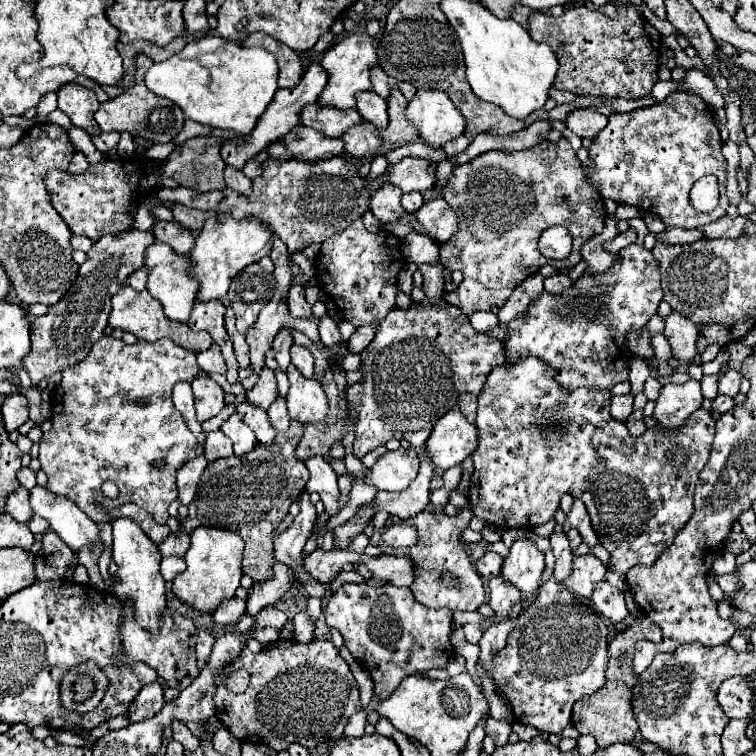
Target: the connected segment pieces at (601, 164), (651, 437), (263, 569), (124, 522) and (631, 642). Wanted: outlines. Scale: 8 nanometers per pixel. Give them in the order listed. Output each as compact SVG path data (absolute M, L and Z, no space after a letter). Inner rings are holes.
M676 91L670 93L662 103L656 103L652 107L642 107L630 113L612 113L608 117L608 125L598 133L598 137L594 137L594 143L590 147L592 161L584 171L604 199L634 205L640 211L650 211L658 215L666 227L696 229L712 221L718 221L720 217L726 215L728 207L728 197L724 193L726 159L720 149L722 149L720 133L714 123L714 117L708 115L708 105L696 95ZM704 175L716 175L720 183L720 205L710 213L698 213L690 205L690 189Z
M522 357L514 363L494 367L478 395L476 427L480 445L472 455L474 473L468 495L472 513L488 525L512 529L538 527L554 519L562 495L570 493L574 499L584 501L600 545L612 555L612 567L618 573L626 573L638 563L652 565L692 517L694 487L700 469L710 457L716 421L710 411L698 409L674 433L664 435L660 427L650 427L644 435L632 437L622 421L612 419L610 397L610 391L598 391L594 387L580 387L578 391L558 387L554 383L554 371L534 357ZM674 443L682 443L690 453L684 467L674 467L666 461L666 453Z
M290 421L288 431L276 433L276 439L270 447L256 443L254 451L246 455L232 455L228 459L208 463L198 483L198 493L188 505L190 513L182 521L186 533L192 533L200 525L236 531L246 543L242 571L258 583L268 581L274 575L272 531L284 519L290 505L300 497L308 481L308 469L304 461L296 459L294 455L300 437L302 425L298 421Z
M118 517L112 523L112 559L118 565L116 575L120 577L120 583L114 585L114 595L120 599L132 599L134 601L134 615L138 623L148 631L158 631L158 617L162 607L166 607L164 597L164 579L160 575L160 551L158 545L154 545L146 533L128 517Z
M644 617L644 619L636 621L630 629L616 635L608 645L608 669L606 669L604 687L600 687L594 695L584 697L574 705L572 725L582 735L592 735L598 743L598 749L606 749L614 743L630 743L634 733L638 731L638 723L636 723L634 711L632 711L632 689L636 685L638 675L632 669L632 659L634 659L636 643L640 639L660 643L662 641L662 631L648 617Z

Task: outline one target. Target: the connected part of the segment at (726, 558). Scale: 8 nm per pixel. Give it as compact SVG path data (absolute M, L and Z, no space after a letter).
M724 551L716 558L712 566L712 571L716 576L732 572L736 568L736 555Z

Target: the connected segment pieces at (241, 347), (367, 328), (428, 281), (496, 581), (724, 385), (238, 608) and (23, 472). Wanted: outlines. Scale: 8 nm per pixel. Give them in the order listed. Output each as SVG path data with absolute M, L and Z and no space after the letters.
M226 305L226 315L224 317L226 317L226 331L228 331L228 335L230 335L232 343L234 343L234 355L238 359L238 365L244 369L244 367L250 365L250 359L248 359L248 343L246 343L246 339L234 327L234 311L232 311L230 305Z
M364 325L364 327L358 327L356 333L346 341L346 347L348 347L348 353L360 353L374 337L376 333L376 325Z
M426 263L426 265L420 265L418 267L422 277L424 277L424 283L422 283L422 289L426 291L426 295L430 299L440 299L444 295L444 269L442 269L442 263Z
M494 577L488 581L488 587L490 587L490 599L488 599L488 605L494 609L494 615L488 619L490 623L500 623L508 617L510 609L518 603L518 589L512 587L510 583L506 583L504 579L500 577Z
M730 369L726 375L720 375L718 393L722 393L722 395L728 395L728 397L734 397L734 395L740 391L740 381L742 381L742 375L740 375L740 371L736 371L736 369Z
M226 599L220 603L220 607L212 613L214 621L220 625L234 625L246 615L246 601L244 599Z
M22 467L22 469L18 471L18 481L20 481L20 485L26 487L28 491L30 491L32 487L36 487L36 475L34 475L34 471L30 471L30 467Z

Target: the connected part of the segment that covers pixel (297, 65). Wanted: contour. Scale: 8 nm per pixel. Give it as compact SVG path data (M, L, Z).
M250 33L244 39L246 47L262 47L266 51L270 51L280 67L280 77L278 77L278 87L296 87L302 75L302 59L296 51L292 51L290 47L286 47L284 43L278 43L276 39L262 35L262 33Z

